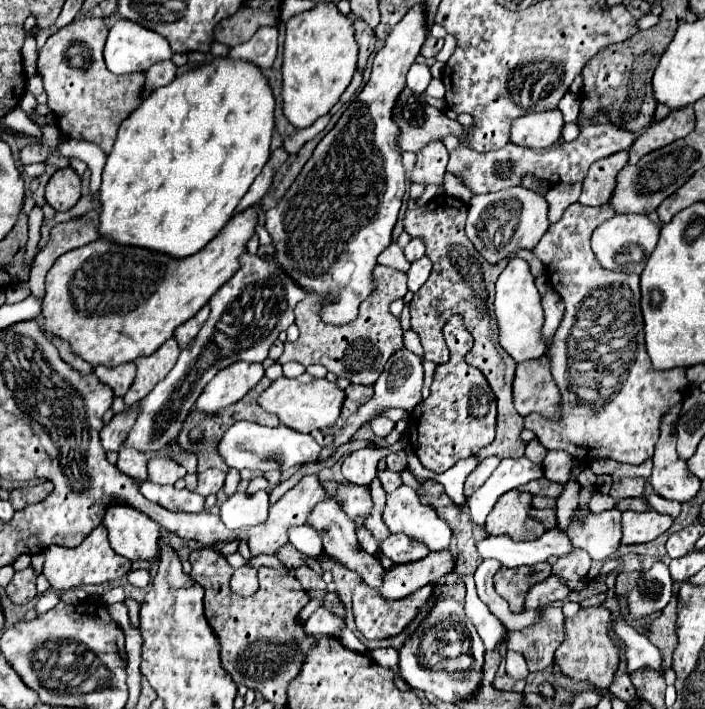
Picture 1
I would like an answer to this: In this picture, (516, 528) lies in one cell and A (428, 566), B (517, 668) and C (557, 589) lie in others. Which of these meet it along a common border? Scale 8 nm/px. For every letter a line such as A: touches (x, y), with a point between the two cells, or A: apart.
A: apart
B: apart
C: apart

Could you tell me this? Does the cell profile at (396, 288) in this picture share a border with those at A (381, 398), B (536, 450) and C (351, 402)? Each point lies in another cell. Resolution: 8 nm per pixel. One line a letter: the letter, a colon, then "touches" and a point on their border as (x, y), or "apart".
A: touches (386, 363)
B: apart
C: touches (360, 385)

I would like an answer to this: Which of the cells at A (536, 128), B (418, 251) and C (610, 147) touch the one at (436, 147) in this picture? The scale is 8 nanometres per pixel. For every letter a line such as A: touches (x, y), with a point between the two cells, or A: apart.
A: apart
B: apart
C: touches (447, 161)

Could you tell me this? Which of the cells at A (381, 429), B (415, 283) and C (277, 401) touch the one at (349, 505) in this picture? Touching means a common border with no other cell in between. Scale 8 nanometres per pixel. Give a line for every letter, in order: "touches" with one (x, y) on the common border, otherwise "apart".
A: apart
B: apart
C: apart

